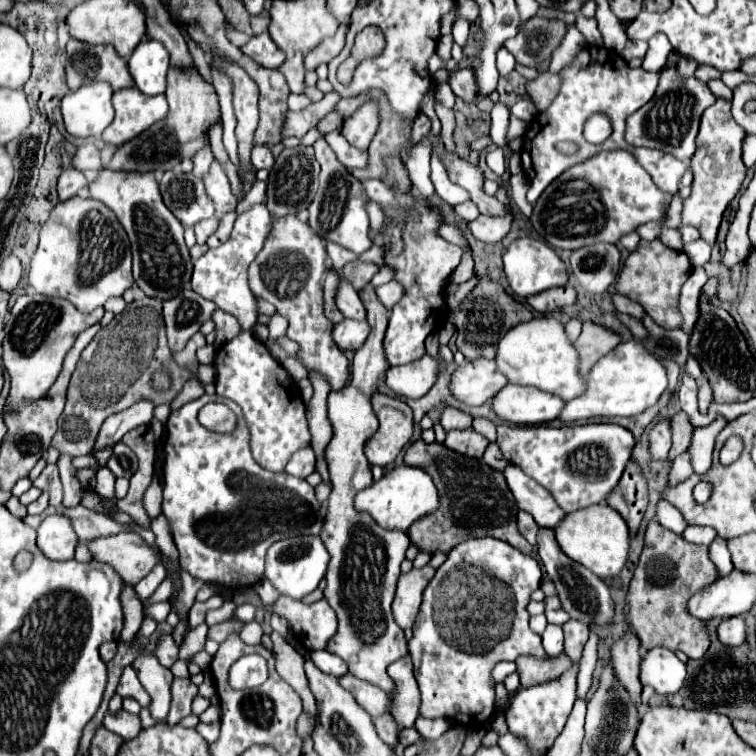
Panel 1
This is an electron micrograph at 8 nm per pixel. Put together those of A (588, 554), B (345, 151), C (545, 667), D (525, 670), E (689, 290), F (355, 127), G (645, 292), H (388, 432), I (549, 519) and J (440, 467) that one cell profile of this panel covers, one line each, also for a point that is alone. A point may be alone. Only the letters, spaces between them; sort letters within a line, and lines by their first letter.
A
B
C D
E
F
G
H
I
J

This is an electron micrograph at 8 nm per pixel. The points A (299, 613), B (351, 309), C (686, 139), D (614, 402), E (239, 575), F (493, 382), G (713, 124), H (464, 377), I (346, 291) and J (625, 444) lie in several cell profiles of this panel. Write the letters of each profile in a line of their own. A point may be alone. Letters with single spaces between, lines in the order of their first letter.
A
B I
C
D
E
F H
G
J

